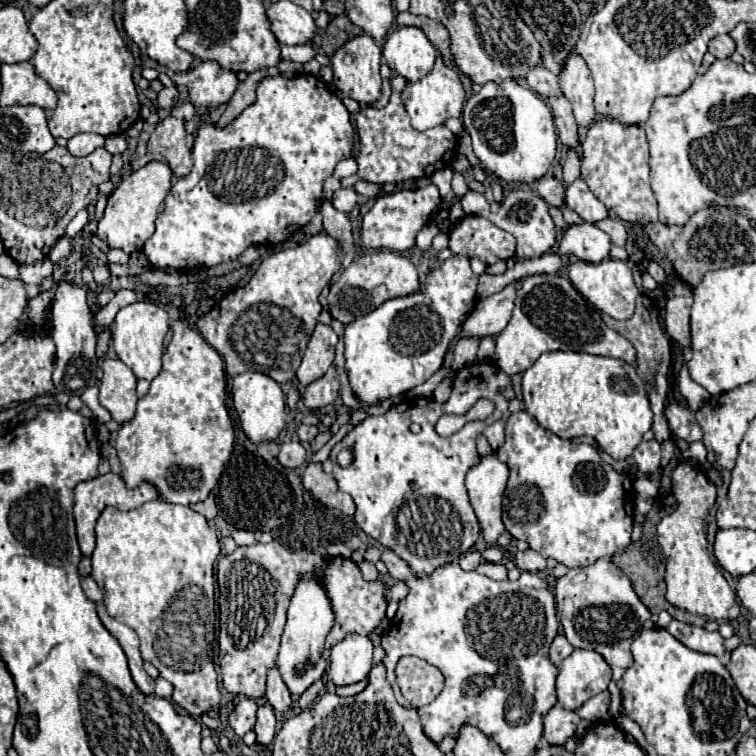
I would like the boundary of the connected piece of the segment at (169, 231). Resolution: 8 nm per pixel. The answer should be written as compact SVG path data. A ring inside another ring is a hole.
M309 73L289 79L281 75L265 77L257 85L257 101L233 123L223 129L207 121L201 123L193 147L193 169L189 175L177 179L165 197L163 213L155 221L157 229L143 245L145 257L155 267L213 267L237 259L249 245L283 243L319 211L323 183L331 177L335 165L351 155L353 141L351 115L321 77ZM233 149L265 149L269 153L227 153Z

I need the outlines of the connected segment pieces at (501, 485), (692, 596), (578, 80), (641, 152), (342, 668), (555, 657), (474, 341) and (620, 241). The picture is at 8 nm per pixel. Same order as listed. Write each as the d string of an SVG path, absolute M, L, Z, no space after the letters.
M497 455L483 457L479 465L469 469L467 473L469 499L487 545L495 545L499 535L505 531L505 525L501 521L501 505L507 477L509 469L497 459Z
M681 461L673 471L673 495L679 501L675 513L661 519L657 527L659 545L667 557L667 601L689 613L713 619L713 621L733 621L739 617L739 601L719 567L709 559L707 537L705 537L705 517L715 505L715 485L687 461Z
M571 51L559 73L559 83L563 95L573 105L573 115L579 127L589 127L595 121L595 107L593 107L593 79L587 63L575 51Z
M599 117L585 131L581 151L581 179L613 215L641 225L657 221L657 201L649 187L649 143L641 127Z
M363 635L345 637L331 649L329 655L329 675L333 683L339 687L367 679L373 667L371 655L373 655L373 643L369 637Z
M559 633L559 635L555 637L555 641L551 643L551 661L553 661L555 665L561 665L561 661L563 661L567 655L571 655L571 653L573 653L573 647L571 647L569 641L565 639L565 635Z
M459 337L457 347L455 347L455 359L453 359L453 371L469 365L475 361L479 349L479 339L477 337Z
M607 217L607 219L603 219L601 223L597 223L597 227L603 229L603 231L611 237L611 241L613 241L615 245L619 245L619 247L625 247L625 245L627 245L627 229L625 229L623 221Z

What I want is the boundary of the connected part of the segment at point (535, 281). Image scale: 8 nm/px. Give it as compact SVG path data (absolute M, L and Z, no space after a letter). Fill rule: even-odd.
M533 275L525 277L517 291L517 301L509 325L495 339L497 349L493 363L507 375L523 373L541 353L547 351L583 351L593 355L607 355L635 365L637 353L631 341L609 329L599 311L561 275Z

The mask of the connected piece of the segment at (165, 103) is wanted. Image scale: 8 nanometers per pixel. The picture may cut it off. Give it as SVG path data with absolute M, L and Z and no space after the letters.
M163 87L159 91L159 99L157 99L157 105L161 109L173 109L175 105L179 103L179 91L175 87Z

